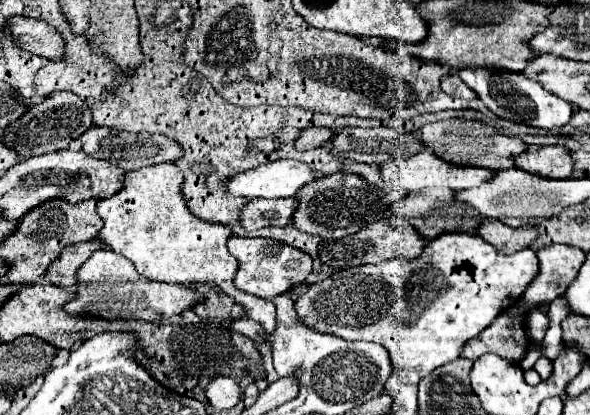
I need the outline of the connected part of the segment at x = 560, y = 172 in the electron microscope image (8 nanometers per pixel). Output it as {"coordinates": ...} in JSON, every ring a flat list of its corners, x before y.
{"coordinates":[[546,146,536,152,522,152,514,162,514,166,524,168,524,172,552,178,568,178,572,174,572,164,574,160,564,146]]}

